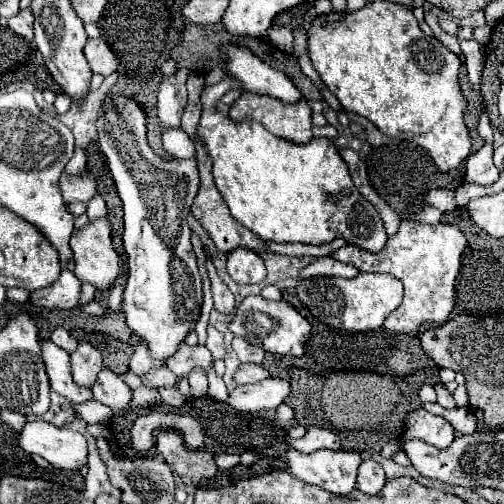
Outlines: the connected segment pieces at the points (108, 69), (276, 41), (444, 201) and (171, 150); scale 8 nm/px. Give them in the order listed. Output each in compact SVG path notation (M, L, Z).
M90 38L84 46L84 54L94 74L110 76L118 68L116 54L112 52L112 48L106 44L104 38L96 38L96 40Z
M286 26L270 28L270 30L268 30L268 36L270 36L272 44L278 46L282 52L292 52L292 40L294 40L294 34L292 34L290 28L286 28Z
M432 190L426 196L426 204L440 208L442 212L452 212L456 208L456 198L452 190Z
M180 128L172 132L164 132L164 148L174 158L194 158L194 144L190 136Z

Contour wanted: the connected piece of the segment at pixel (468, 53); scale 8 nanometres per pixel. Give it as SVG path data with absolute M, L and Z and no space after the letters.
M460 40L462 46L462 54L466 60L466 68L468 68L468 78L470 84L480 90L480 74L482 74L482 64L484 64L484 54L482 54L482 46L476 40Z

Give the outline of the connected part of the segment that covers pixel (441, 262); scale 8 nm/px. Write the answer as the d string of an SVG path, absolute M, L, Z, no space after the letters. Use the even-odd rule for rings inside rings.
M402 222L396 236L388 238L386 248L380 252L364 252L356 246L344 246L332 254L346 264L356 266L360 272L386 272L404 284L404 300L384 322L390 332L418 334L422 322L442 324L454 308L454 282L462 266L462 252L466 248L464 234L452 224L416 224Z

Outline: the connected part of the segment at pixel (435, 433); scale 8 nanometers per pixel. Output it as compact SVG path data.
M418 408L404 418L404 434L406 440L424 440L436 448L448 448L454 442L454 428L442 416L428 414L424 408Z

